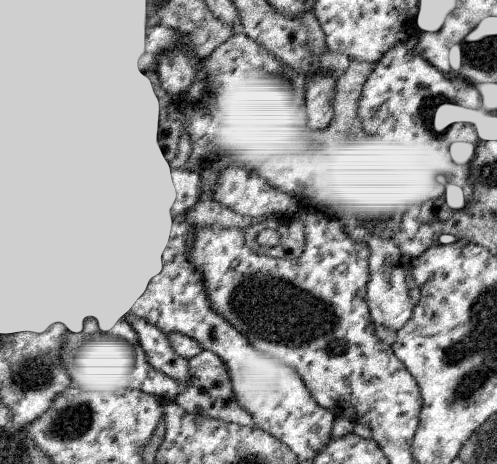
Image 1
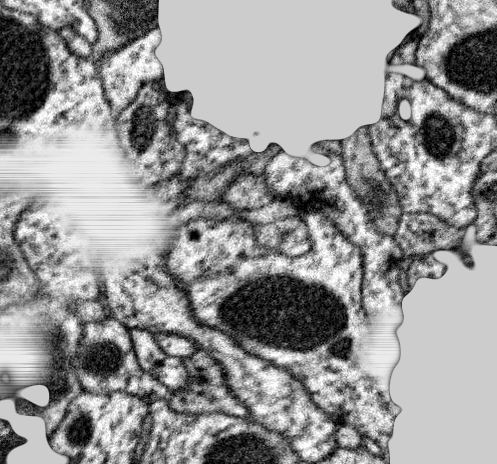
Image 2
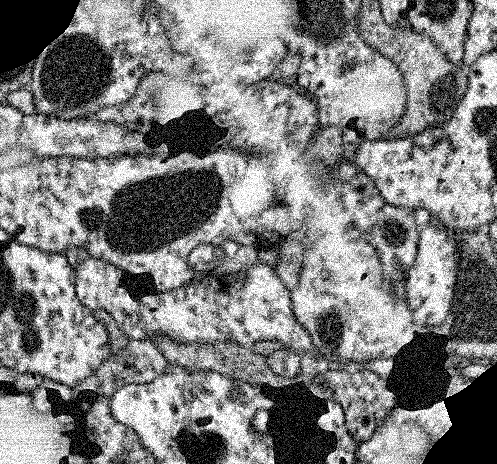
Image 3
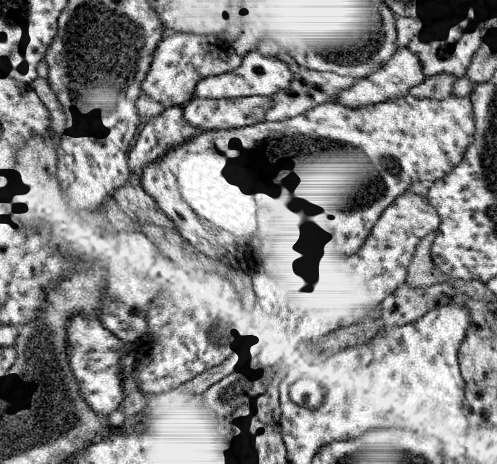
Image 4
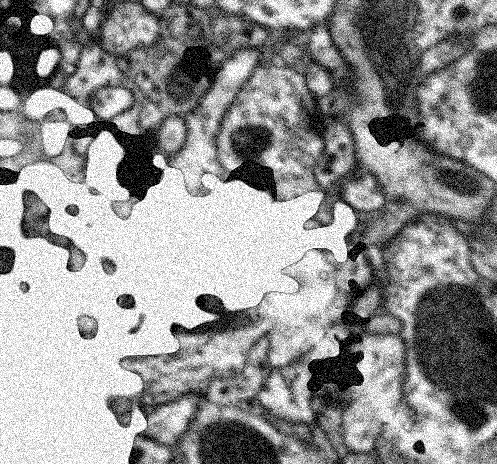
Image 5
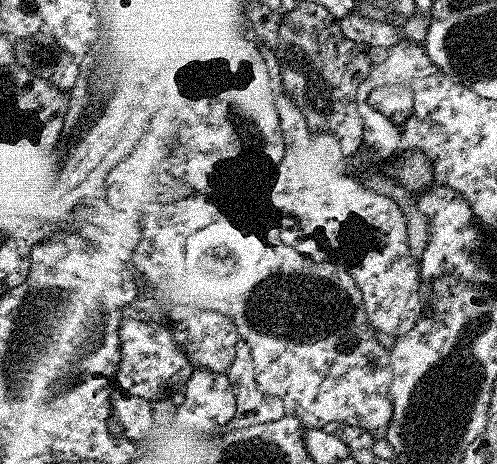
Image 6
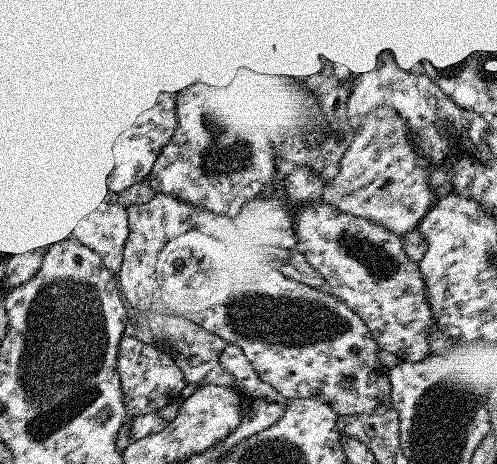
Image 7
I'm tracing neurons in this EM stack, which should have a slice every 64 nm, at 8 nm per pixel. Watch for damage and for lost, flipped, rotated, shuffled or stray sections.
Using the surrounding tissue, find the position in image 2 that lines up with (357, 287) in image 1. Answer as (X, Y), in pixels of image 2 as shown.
(356, 284)

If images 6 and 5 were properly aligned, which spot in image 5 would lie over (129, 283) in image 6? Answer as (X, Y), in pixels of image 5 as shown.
(387, 298)

